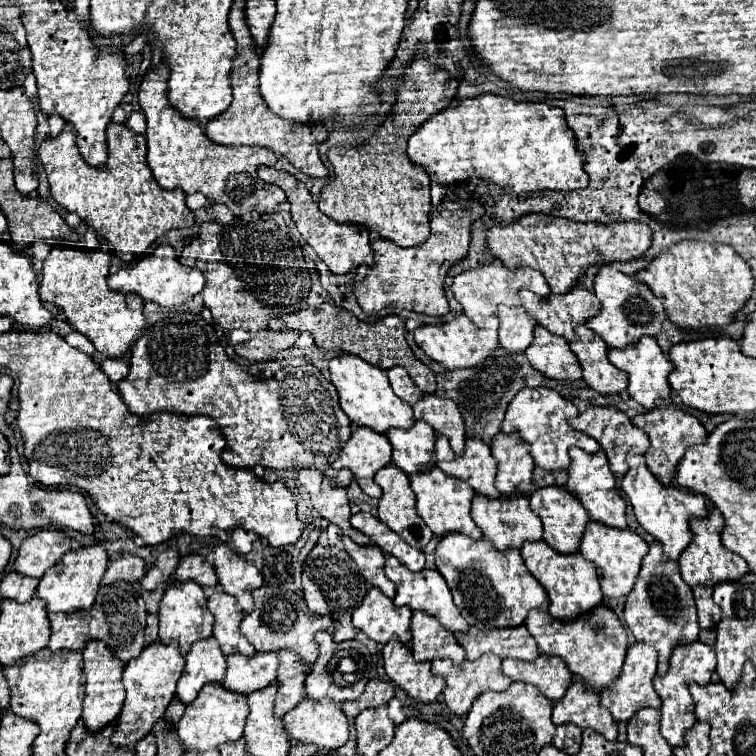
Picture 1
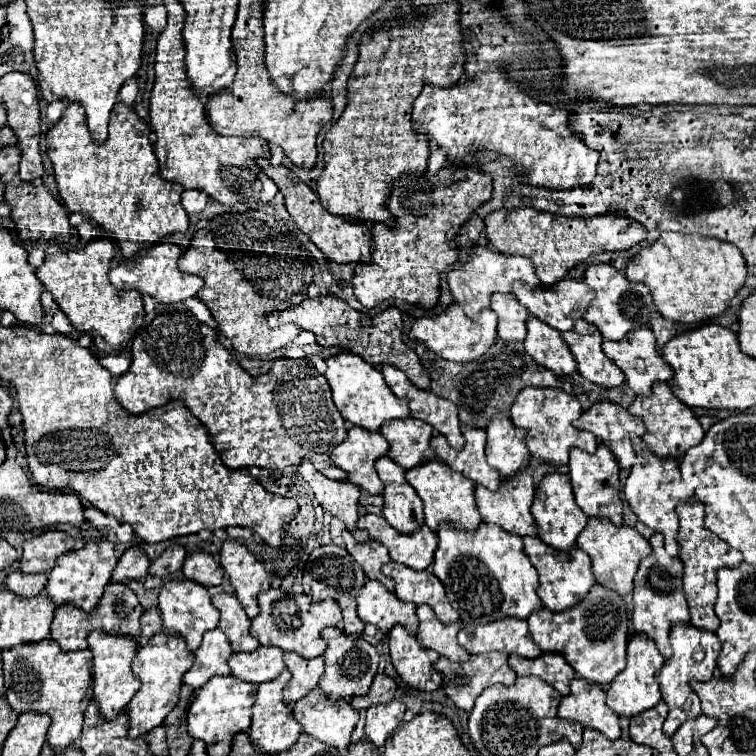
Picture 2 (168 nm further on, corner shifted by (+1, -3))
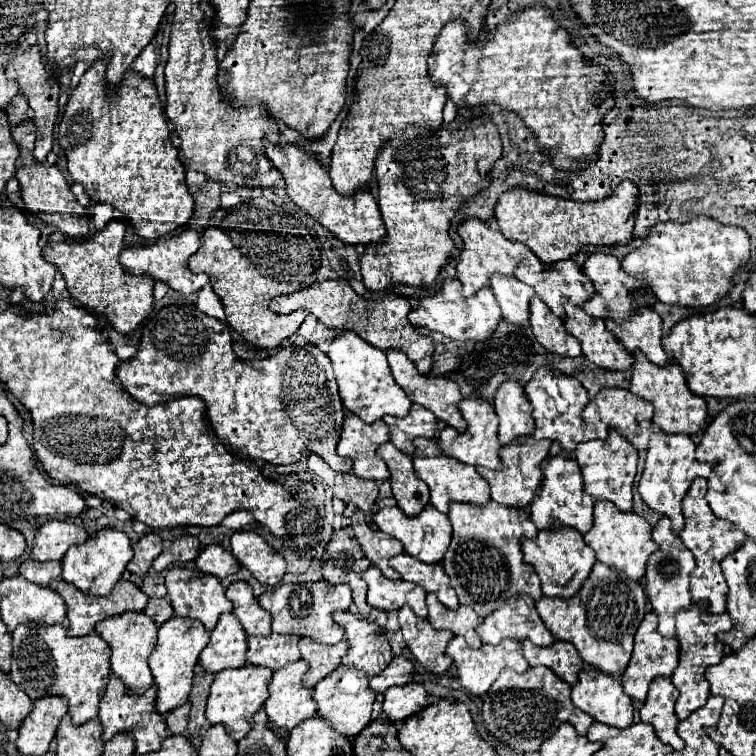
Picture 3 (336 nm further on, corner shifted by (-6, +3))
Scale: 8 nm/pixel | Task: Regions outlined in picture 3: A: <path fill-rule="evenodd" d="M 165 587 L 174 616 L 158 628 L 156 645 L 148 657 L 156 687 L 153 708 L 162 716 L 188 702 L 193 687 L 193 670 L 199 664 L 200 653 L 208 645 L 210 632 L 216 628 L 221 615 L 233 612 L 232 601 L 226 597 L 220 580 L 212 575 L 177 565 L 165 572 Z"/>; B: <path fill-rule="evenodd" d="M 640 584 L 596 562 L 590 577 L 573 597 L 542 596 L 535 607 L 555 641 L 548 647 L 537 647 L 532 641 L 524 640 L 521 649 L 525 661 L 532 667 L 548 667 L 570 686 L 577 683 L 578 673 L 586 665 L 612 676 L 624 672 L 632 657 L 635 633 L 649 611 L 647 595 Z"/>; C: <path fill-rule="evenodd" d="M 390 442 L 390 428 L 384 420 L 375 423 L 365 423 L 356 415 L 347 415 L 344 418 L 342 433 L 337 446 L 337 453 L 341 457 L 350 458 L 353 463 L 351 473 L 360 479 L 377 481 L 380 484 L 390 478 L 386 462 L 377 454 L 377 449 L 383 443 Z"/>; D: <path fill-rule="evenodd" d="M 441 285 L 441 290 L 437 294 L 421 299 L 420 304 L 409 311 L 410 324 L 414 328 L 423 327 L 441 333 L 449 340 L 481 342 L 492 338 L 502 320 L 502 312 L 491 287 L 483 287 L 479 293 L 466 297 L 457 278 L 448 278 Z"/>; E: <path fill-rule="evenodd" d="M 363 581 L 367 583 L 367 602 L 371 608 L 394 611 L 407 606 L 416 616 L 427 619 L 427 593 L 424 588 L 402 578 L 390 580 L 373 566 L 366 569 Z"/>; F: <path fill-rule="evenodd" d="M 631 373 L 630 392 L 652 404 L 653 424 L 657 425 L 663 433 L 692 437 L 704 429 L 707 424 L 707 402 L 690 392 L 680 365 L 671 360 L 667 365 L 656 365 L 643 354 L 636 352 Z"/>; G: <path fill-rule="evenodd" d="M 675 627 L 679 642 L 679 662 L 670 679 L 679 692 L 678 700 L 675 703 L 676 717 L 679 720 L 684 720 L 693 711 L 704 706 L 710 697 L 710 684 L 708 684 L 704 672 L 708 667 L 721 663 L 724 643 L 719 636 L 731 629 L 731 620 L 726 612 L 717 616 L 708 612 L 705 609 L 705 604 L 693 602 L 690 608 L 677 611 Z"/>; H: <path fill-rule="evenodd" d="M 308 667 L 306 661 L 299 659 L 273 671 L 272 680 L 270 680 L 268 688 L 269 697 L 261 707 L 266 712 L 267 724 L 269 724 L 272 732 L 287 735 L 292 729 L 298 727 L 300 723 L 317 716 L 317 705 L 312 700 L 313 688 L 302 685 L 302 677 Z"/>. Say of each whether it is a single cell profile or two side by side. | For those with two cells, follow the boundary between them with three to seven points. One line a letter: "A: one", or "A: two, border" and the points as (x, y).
A: two, border (174, 616), (196, 619), (209, 632)
B: two, border (555, 640), (568, 641), (577, 650), (577, 653), (586, 664)
C: one
D: one
E: one
F: one
G: one
H: one

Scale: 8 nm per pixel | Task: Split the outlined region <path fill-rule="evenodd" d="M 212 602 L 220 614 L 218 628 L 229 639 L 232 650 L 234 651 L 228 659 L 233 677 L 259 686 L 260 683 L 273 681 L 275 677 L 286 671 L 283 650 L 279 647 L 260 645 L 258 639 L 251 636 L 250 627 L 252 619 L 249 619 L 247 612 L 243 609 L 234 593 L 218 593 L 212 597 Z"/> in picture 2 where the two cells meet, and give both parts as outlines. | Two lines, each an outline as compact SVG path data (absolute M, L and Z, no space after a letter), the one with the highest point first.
M218 593L212 597L213 605L218 609L220 614L220 621L218 628L223 631L223 634L229 639L232 650L236 653L250 652L259 647L258 639L251 636L250 627L252 619L249 619L247 612L241 606L241 603L237 599L234 593Z
M260 644L250 652L234 652L229 657L228 664L233 677L253 683L255 686L273 681L286 671L283 650Z

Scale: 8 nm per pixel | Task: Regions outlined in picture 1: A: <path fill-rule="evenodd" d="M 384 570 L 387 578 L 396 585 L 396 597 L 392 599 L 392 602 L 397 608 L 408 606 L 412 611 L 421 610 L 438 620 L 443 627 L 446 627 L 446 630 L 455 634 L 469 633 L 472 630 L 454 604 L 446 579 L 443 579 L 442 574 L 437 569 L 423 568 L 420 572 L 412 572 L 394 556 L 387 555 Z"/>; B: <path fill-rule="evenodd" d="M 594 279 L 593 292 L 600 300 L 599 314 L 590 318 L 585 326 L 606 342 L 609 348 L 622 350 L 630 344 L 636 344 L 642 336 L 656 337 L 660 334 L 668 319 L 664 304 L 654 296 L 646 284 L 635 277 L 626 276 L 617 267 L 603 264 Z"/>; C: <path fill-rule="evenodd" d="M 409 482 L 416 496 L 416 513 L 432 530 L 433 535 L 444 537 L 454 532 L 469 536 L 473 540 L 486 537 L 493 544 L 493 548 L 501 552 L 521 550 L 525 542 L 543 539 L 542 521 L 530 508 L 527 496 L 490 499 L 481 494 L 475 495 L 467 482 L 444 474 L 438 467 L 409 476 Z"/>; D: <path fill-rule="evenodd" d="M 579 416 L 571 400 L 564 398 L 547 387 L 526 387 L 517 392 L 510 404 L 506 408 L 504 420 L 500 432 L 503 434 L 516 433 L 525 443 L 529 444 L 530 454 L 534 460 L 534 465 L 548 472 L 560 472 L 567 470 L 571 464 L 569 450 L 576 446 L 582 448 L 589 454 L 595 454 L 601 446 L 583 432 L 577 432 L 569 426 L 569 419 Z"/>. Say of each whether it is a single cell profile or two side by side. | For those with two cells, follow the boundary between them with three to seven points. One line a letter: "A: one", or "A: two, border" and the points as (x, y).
A: one
B: one
C: two, border (475, 495), (471, 500), (470, 517), (483, 536)
D: one

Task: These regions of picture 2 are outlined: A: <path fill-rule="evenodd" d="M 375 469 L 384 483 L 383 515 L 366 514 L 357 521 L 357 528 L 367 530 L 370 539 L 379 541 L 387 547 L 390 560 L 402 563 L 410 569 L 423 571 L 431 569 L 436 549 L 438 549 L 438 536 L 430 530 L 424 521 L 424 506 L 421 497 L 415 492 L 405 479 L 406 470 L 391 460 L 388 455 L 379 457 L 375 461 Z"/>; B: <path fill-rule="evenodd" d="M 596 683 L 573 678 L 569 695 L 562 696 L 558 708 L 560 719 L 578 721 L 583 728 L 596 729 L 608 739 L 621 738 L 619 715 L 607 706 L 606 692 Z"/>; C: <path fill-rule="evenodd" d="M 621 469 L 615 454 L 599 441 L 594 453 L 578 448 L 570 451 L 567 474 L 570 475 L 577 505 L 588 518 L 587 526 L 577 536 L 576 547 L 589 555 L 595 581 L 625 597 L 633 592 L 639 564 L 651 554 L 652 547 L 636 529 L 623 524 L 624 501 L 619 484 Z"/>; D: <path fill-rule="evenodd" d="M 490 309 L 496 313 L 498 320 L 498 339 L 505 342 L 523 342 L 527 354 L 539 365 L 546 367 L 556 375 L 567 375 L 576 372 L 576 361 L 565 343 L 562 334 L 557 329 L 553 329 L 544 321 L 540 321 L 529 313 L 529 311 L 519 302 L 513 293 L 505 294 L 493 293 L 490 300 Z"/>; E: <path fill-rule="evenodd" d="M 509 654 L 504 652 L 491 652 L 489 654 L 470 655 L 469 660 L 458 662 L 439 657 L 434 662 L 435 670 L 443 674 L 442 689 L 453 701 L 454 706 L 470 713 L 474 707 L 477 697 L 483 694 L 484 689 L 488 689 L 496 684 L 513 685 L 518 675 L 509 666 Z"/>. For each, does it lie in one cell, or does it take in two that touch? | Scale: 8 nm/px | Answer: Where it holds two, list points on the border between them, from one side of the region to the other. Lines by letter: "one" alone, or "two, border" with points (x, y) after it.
A: two, border (381, 516), (400, 532), (408, 533), (424, 524)
B: one
C: two, border (588, 518), (590, 516), (606, 517), (614, 524), (622, 524)
D: two, border (529, 313), (525, 322), (526, 335), (521, 341)
E: one

